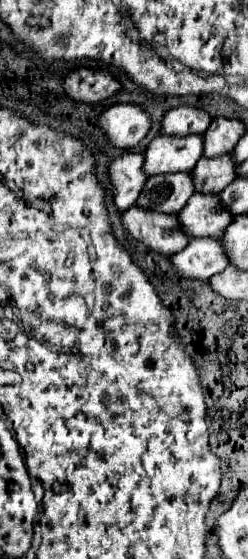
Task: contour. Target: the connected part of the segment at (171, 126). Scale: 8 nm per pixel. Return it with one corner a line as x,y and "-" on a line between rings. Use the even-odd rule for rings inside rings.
178,106
178,108
172,108
170,112
166,112
166,116
162,120
162,132
164,134
178,134
178,136
204,134
210,120
212,118
208,116
208,112
204,112
200,108

